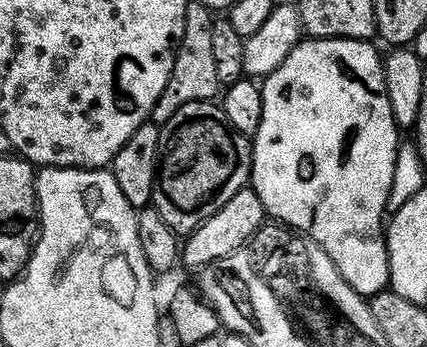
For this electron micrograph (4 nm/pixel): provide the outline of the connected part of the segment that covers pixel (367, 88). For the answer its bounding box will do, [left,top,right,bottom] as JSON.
[251,37,398,296]

